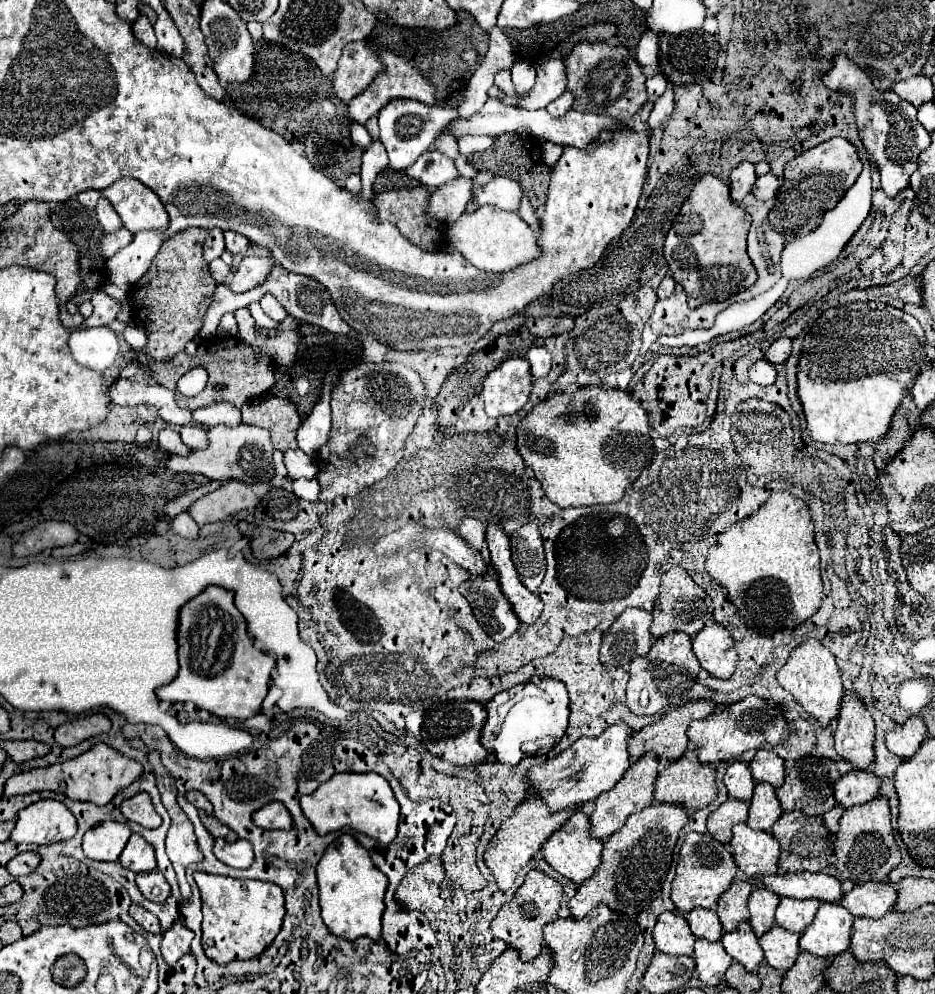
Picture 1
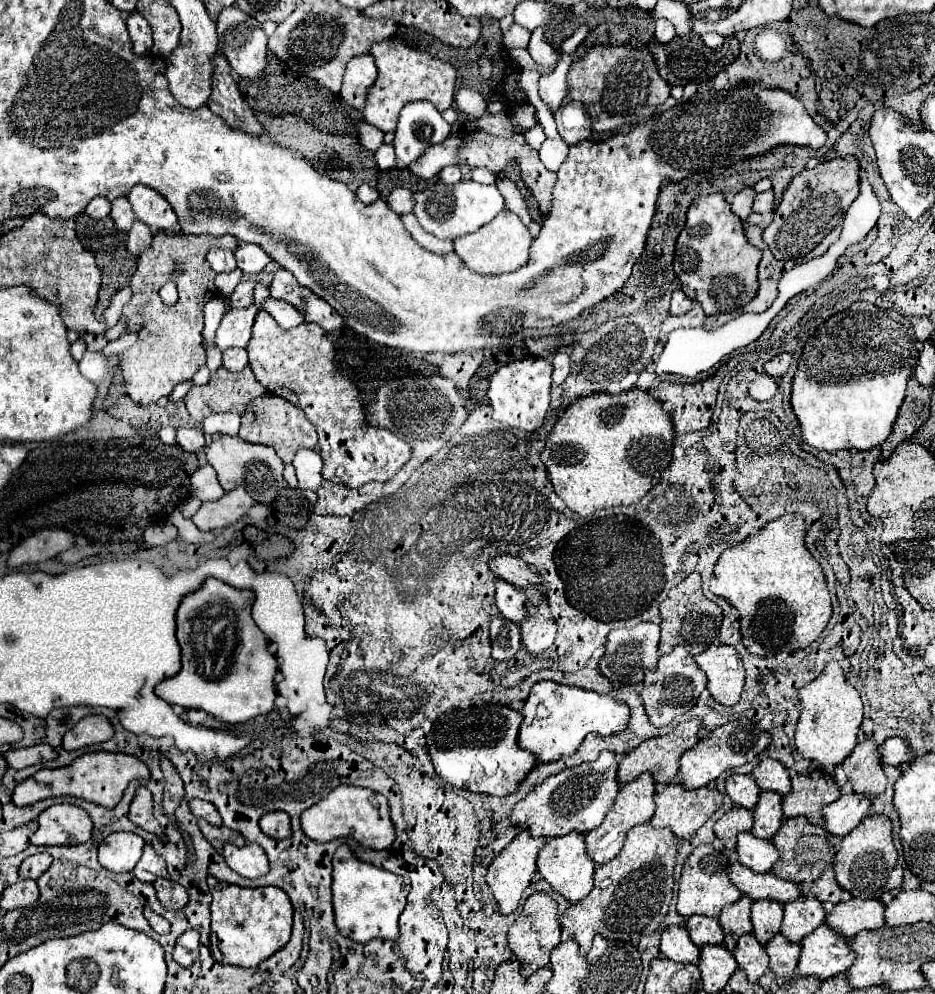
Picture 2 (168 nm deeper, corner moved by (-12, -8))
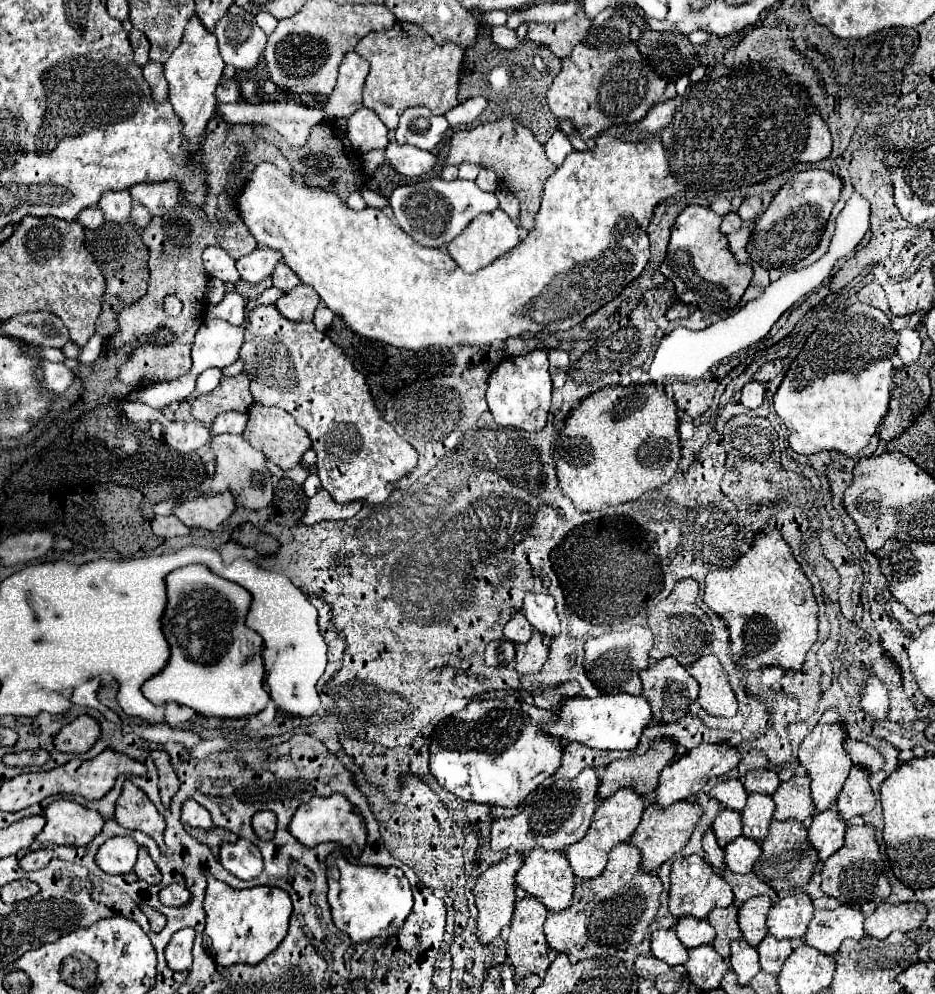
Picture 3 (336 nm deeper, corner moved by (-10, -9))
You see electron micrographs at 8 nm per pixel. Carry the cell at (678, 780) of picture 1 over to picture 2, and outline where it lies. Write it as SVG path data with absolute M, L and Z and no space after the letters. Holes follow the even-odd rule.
M667 784L665 788L661 786L659 792L655 794L655 804L657 804L657 810L651 818L649 824L653 824L653 828L671 828L673 834L677 838L689 838L699 826L703 826L707 822L707 818L711 814L715 814L721 804L723 804L723 794L713 788L713 786L705 786L705 788L695 788L695 790L685 790L685 788L679 788L679 784Z

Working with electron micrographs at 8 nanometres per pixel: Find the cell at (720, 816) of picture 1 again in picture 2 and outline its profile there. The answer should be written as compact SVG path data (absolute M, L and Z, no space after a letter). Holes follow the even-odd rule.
M735 806L723 818L717 820L715 836L723 842L723 846L727 850L735 850L737 848L737 834L749 832L751 828L753 828L753 810Z

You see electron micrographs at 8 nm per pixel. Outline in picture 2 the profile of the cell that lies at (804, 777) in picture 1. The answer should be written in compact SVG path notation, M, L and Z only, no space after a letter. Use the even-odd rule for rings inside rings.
M811 770L791 778L793 790L783 796L783 812L787 818L807 816L811 824L825 824L823 808L841 796L839 784L823 770Z

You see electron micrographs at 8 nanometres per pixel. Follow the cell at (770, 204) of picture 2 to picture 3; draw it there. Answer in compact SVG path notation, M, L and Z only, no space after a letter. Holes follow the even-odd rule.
M747 197L747 199L741 203L737 215L739 215L743 221L751 221L751 219L755 219L755 217L759 215L759 211L761 211L761 197Z

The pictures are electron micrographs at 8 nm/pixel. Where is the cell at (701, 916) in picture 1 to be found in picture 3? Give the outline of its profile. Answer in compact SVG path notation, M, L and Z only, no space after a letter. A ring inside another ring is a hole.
M687 915L687 917L681 917L681 919L677 921L677 925L675 925L675 935L679 937L679 941L681 941L687 949L693 949L693 947L711 943L713 937L715 937L715 929L711 927L709 921L705 921L705 919L695 919L695 917Z

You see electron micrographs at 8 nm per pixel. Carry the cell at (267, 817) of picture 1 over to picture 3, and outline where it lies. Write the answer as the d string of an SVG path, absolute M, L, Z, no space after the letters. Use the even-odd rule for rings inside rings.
M259 811L253 815L253 831L259 839L267 841L275 835L275 827L277 827L277 819L275 819L275 813L273 811Z

